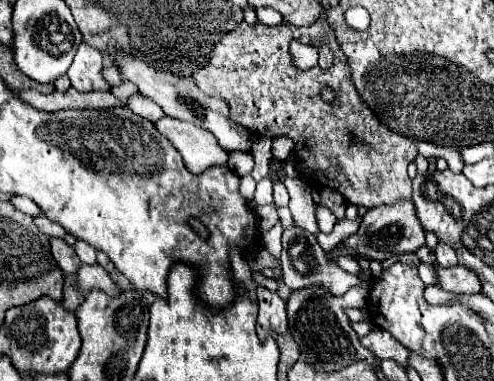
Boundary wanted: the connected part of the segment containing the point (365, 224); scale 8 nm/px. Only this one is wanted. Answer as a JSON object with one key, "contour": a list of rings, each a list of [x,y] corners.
{"contour":[[[398,201],[394,205],[380,205],[376,209],[370,209],[364,217],[362,217],[362,223],[360,223],[360,229],[358,233],[346,237],[340,241],[340,245],[336,247],[336,251],[340,255],[346,255],[346,257],[362,257],[362,251],[360,251],[360,243],[376,243],[376,239],[380,243],[394,243],[394,237],[390,235],[400,235],[404,237],[404,253],[414,253],[416,249],[420,249],[424,245],[424,229],[416,217],[416,211],[414,211],[414,205],[412,201]]]}

